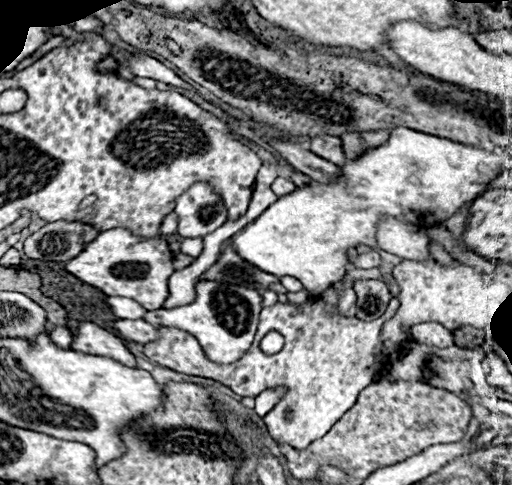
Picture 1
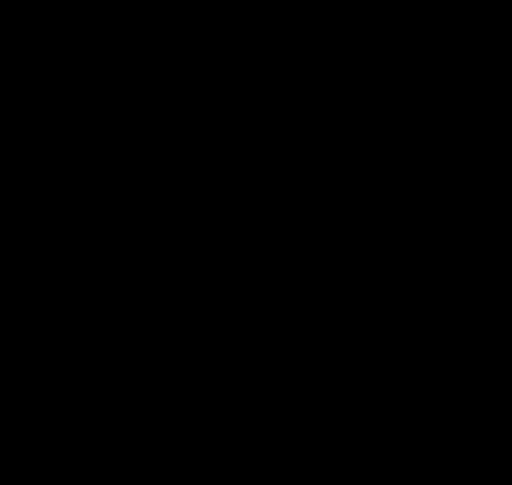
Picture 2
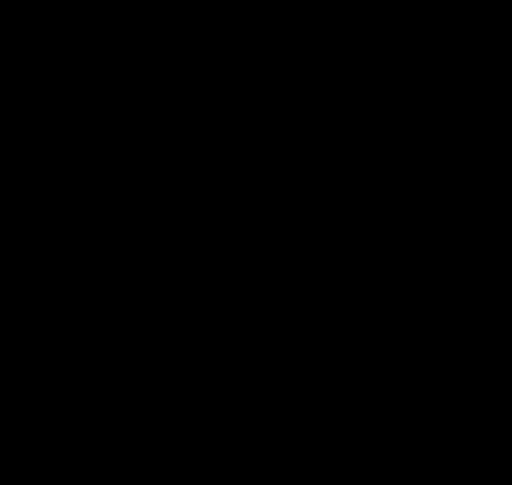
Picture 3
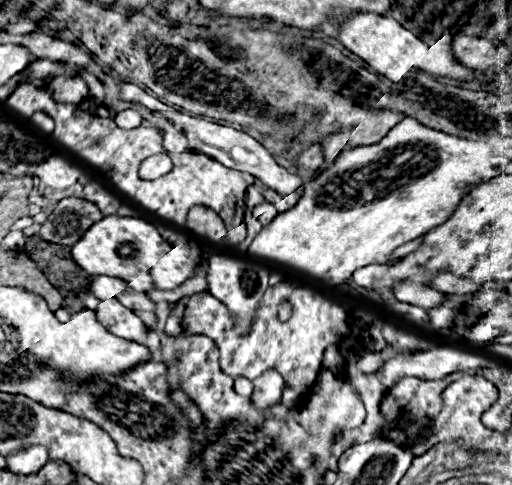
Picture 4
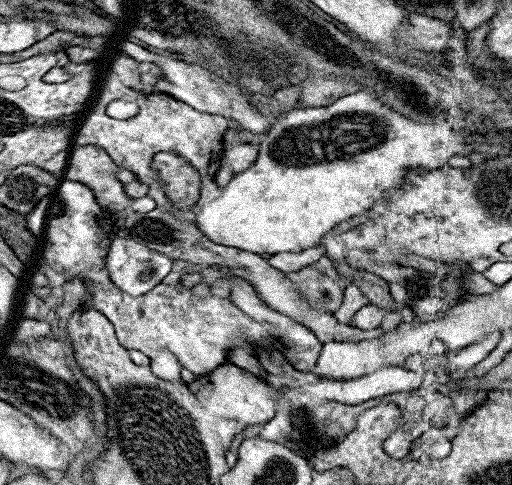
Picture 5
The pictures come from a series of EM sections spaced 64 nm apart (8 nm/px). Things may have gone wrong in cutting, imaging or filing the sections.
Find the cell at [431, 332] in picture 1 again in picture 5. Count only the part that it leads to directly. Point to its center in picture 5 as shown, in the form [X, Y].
[368, 318]

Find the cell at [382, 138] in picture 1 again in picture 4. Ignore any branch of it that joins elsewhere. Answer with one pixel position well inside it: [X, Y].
[369, 128]

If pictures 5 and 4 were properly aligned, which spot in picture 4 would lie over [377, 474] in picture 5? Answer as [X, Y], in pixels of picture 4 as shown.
[478, 448]

